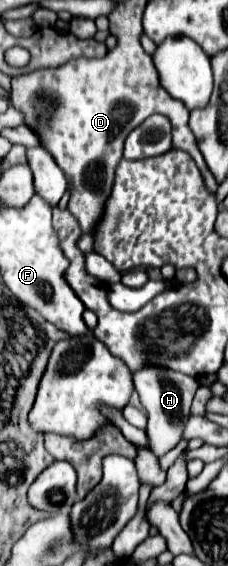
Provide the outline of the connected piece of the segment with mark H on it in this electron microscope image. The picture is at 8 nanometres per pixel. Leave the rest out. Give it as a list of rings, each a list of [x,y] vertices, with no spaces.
[[[144,364],[134,372],[134,388],[140,394],[140,402],[148,412],[146,432],[148,432],[150,448],[158,458],[180,442],[184,424],[190,416],[190,404],[198,386],[200,384],[196,378],[182,372],[172,372],[168,368],[160,368],[156,364]]]

